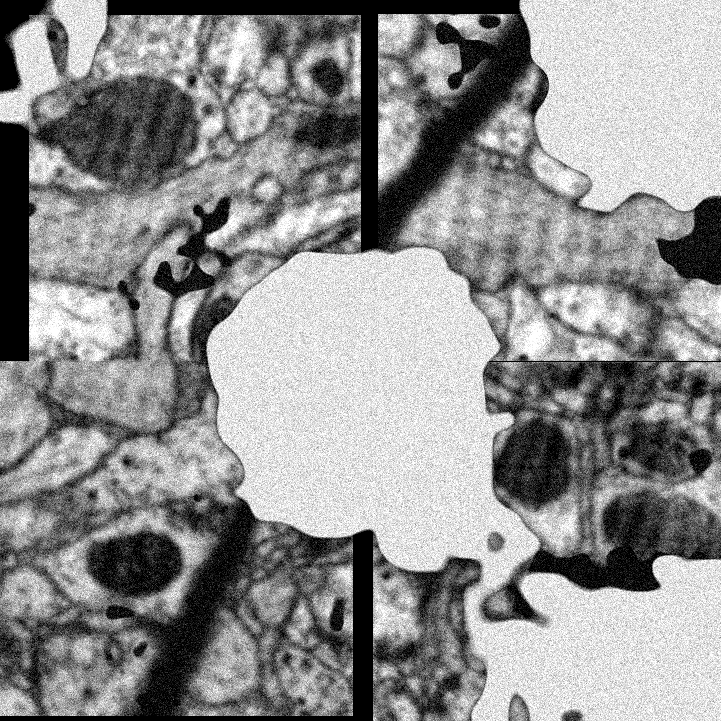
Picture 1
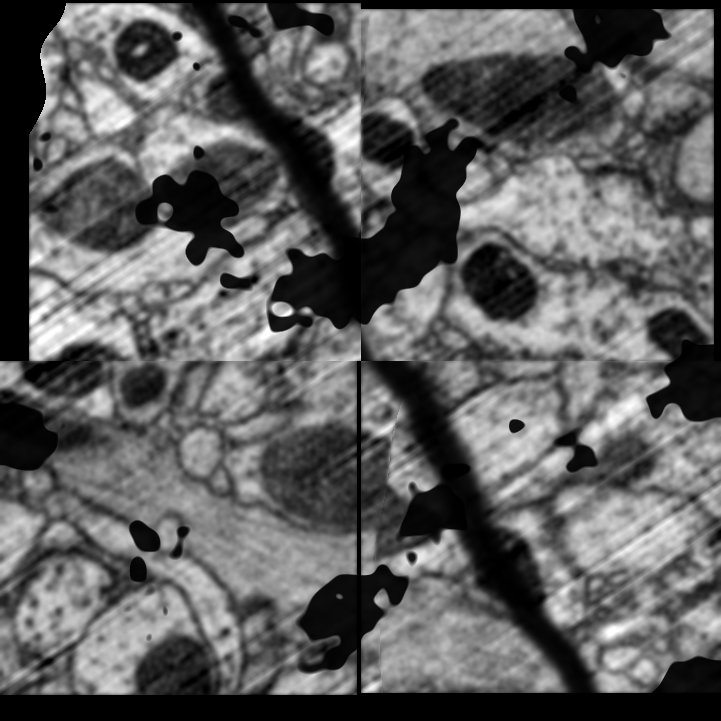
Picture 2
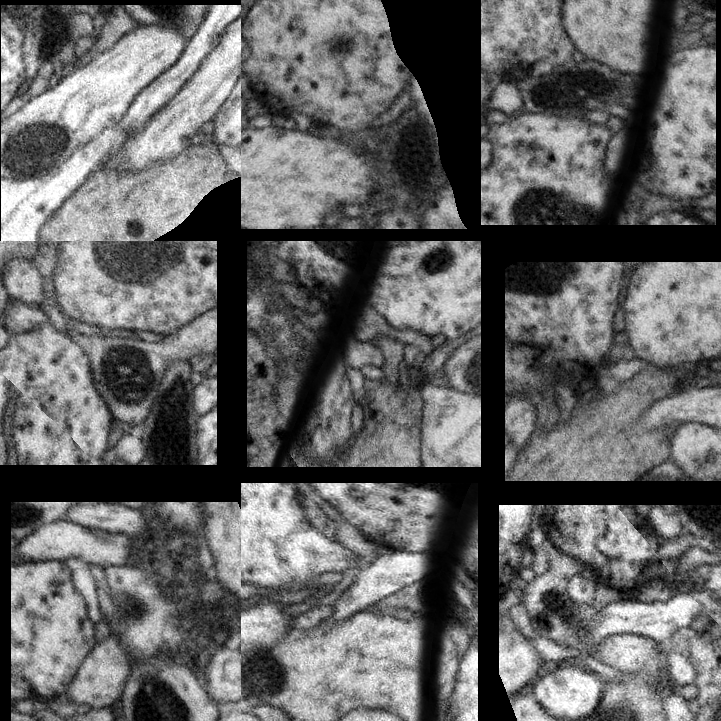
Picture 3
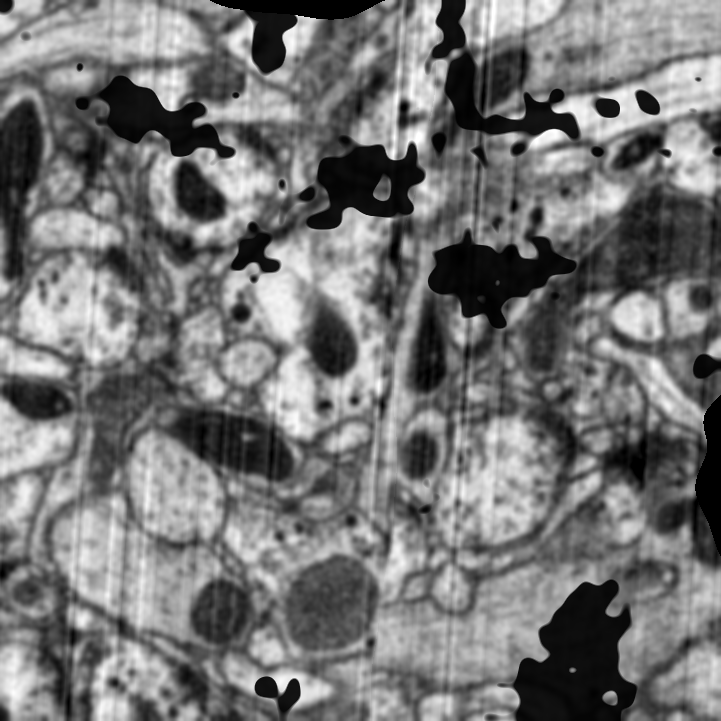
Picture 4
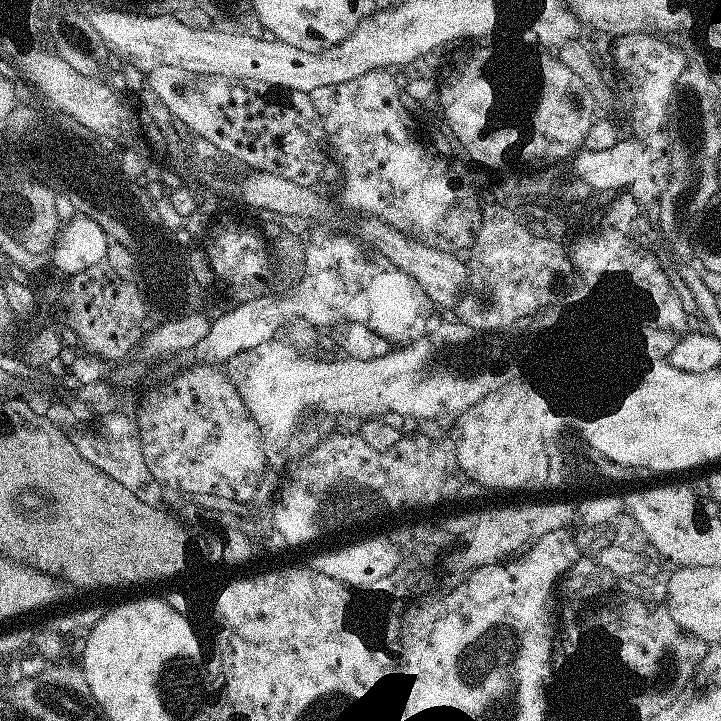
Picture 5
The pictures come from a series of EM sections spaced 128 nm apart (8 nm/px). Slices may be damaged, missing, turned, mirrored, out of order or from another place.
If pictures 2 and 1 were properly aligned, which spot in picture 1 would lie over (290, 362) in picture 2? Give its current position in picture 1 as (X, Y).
(184, 25)

